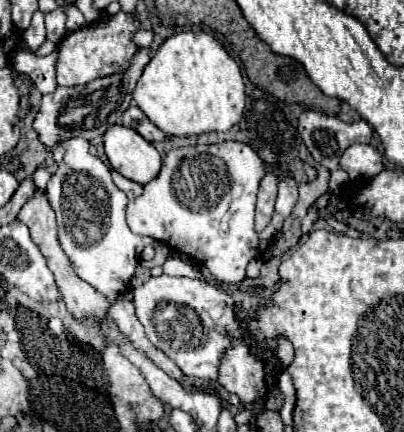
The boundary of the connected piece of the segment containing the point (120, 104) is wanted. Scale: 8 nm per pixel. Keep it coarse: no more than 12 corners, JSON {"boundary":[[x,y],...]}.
{"boundary":[[143,47],[125,73],[43,95],[33,121],[53,151],[101,137],[131,103],[149,63]]}

